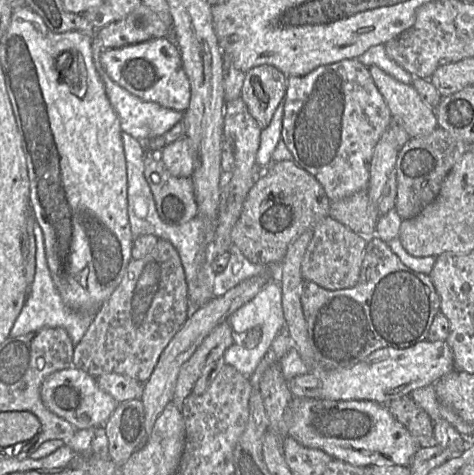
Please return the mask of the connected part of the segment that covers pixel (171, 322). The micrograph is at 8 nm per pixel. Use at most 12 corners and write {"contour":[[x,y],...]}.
{"contour":[[158,239],[74,346],[72,366],[144,384],[187,318]]}

